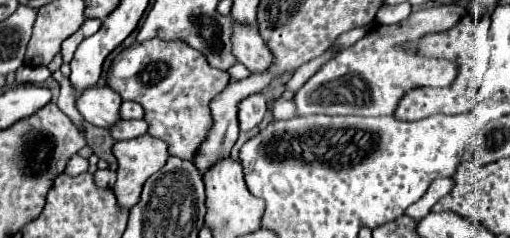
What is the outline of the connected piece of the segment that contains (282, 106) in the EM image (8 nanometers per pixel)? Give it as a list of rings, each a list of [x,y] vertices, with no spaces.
[[[277,99],[277,101],[275,101],[273,117],[275,117],[277,121],[285,121],[285,119],[295,117],[295,115],[297,115],[297,113],[295,113],[295,105],[293,105],[293,101],[285,101],[285,99]]]

